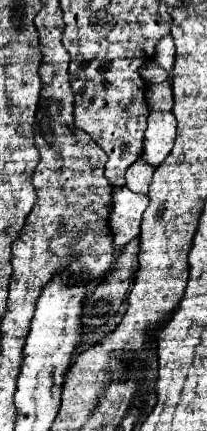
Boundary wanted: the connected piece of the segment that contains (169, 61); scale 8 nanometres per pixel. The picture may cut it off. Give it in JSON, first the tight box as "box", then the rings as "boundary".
{"box":[155,35,175,81],"boundary":[[[165,35],[155,49],[155,61],[163,67],[169,75],[169,81],[173,78],[173,61],[175,61],[175,47],[173,47],[173,37]]]}

